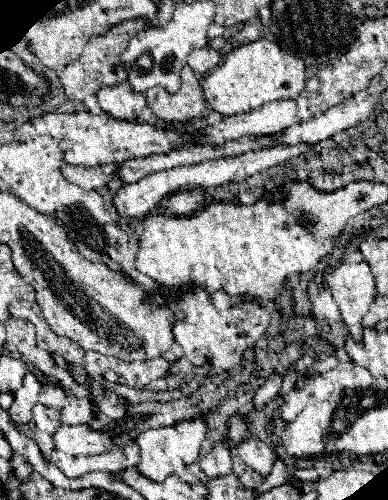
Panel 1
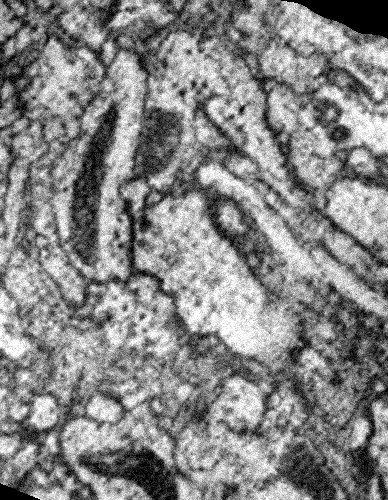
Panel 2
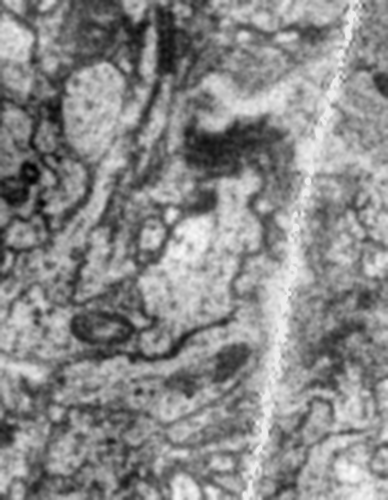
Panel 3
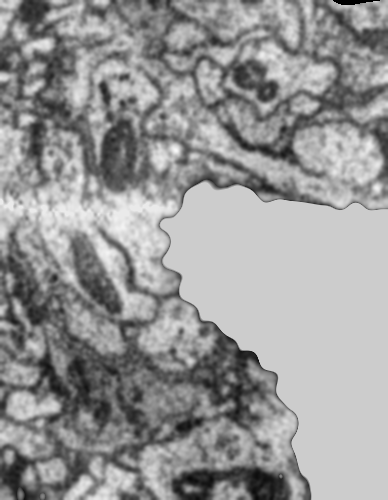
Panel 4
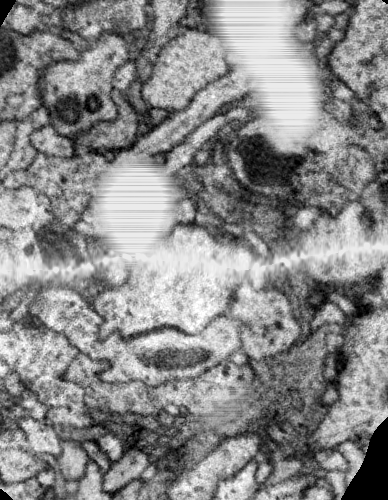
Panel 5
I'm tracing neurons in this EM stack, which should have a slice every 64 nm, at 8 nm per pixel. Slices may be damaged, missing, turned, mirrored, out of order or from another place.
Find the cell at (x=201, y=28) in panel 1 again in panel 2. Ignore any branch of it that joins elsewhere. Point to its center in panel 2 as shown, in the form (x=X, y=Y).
(x=354, y=126)

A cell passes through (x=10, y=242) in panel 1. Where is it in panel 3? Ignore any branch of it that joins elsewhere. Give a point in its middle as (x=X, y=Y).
(x=210, y=364)

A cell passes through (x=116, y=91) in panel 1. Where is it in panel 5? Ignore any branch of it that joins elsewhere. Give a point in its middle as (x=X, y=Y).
(x=45, y=140)

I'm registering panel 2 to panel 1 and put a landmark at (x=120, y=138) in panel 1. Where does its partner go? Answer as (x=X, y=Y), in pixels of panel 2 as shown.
(x=254, y=130)

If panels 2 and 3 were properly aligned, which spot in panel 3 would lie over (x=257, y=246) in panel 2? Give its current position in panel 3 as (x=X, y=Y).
(x=164, y=203)

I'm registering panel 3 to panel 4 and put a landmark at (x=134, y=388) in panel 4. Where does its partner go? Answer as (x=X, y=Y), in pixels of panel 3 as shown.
(x=334, y=307)

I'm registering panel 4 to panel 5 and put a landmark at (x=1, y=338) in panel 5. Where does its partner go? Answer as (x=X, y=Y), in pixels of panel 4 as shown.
(x=4, y=127)

